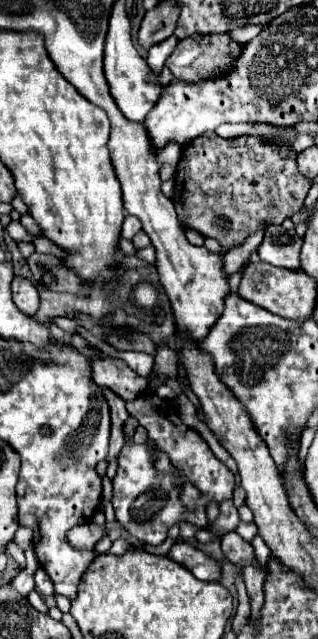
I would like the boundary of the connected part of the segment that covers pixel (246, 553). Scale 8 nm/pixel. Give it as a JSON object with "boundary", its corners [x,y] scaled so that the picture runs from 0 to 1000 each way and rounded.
{"boundary":[[[717,833],[698,839],[698,861],[704,870],[736,879],[742,886],[774,886],[774,883],[805,883],[792,870],[792,858],[780,848],[767,848],[742,833]]]}

